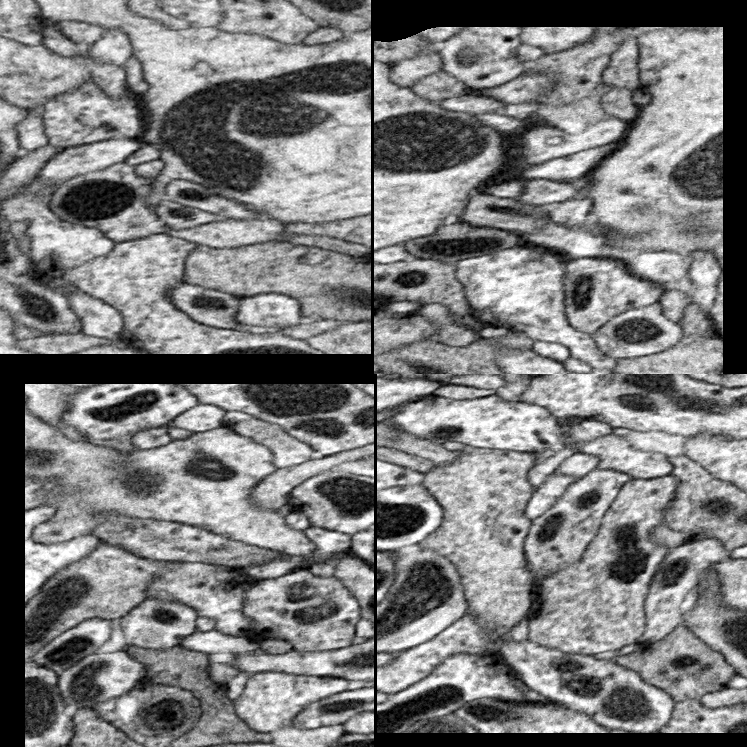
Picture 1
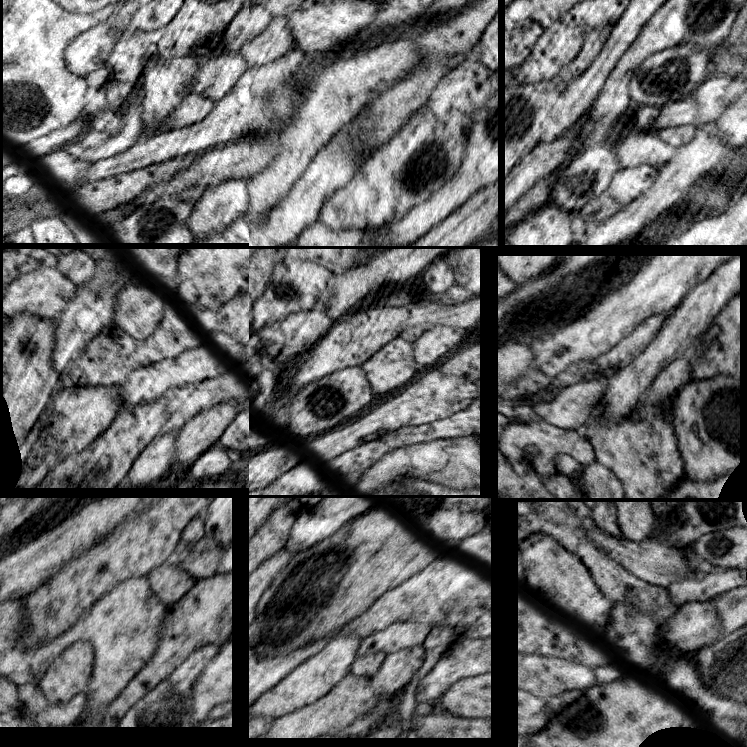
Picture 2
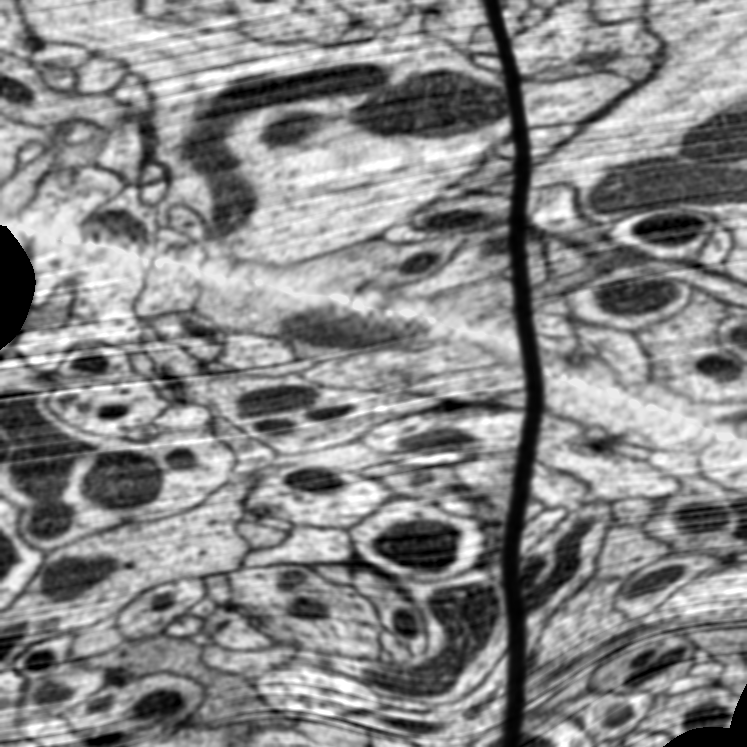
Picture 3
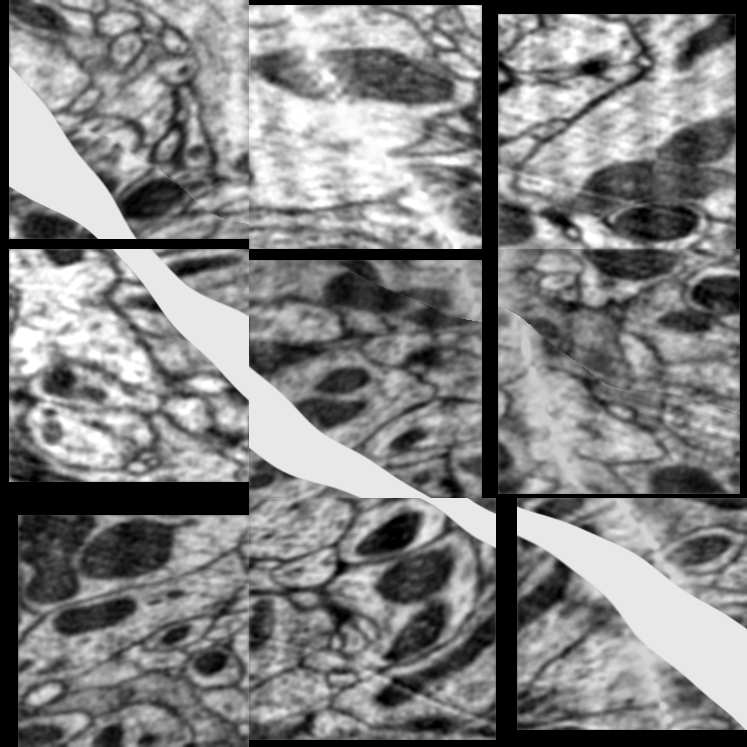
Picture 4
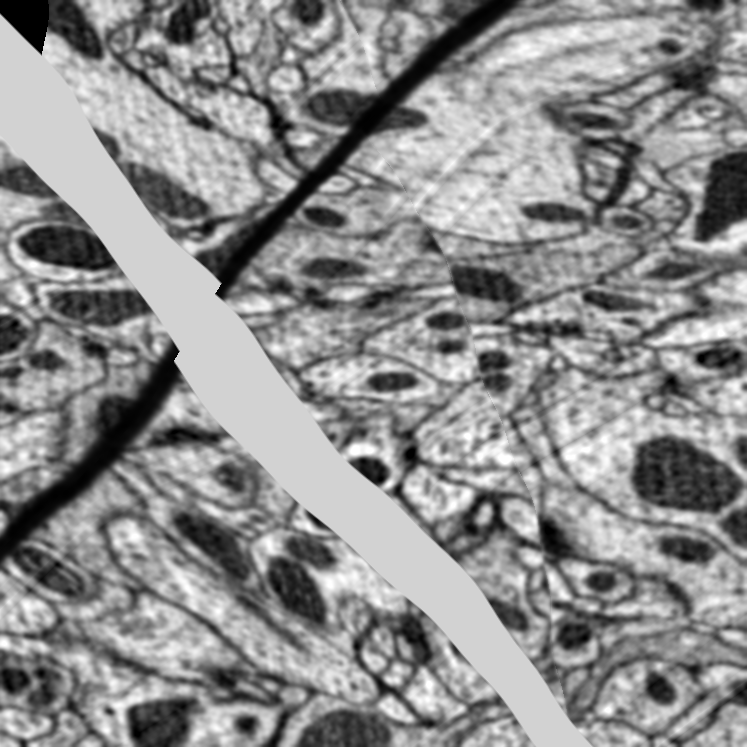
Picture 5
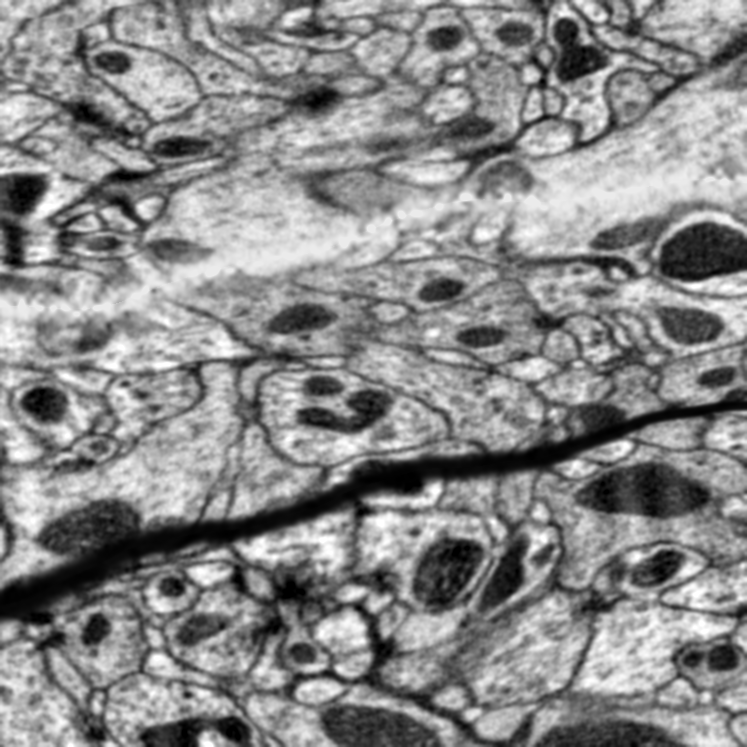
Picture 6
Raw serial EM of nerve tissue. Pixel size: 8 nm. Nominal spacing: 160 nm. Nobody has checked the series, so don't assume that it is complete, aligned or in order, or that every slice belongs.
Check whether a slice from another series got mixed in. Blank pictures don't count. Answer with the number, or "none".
2

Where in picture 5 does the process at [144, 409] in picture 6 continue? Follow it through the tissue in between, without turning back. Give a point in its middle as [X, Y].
[604, 358]

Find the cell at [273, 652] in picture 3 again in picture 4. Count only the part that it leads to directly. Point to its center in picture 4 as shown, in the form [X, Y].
[231, 702]

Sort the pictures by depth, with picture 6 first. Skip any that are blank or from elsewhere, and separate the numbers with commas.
6, 5, 4, 3, 1

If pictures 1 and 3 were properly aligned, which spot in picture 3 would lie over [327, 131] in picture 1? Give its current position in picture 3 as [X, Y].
[343, 138]

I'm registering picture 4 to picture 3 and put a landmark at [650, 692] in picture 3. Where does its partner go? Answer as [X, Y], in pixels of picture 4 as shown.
[708, 715]

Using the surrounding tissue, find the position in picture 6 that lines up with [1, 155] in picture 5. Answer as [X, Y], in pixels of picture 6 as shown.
[737, 142]

